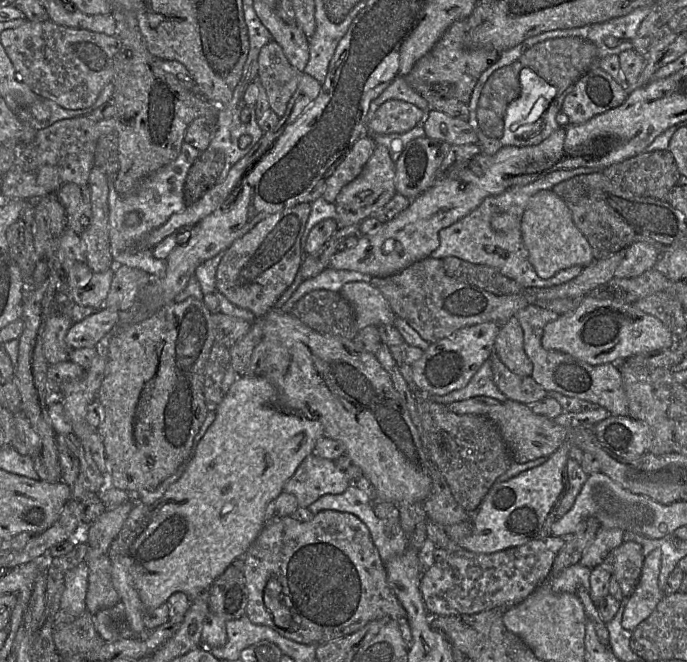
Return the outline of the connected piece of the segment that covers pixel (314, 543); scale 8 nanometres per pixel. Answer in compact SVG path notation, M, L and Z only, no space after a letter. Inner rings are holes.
M324 510L308 522L297 521L292 516L280 518L264 525L241 560L247 589L246 616L252 623L268 626L297 643L317 646L351 635L375 619L388 616L398 621L406 617L405 609L388 585L385 563L371 539L369 529L351 513ZM270 578L280 582L282 592L291 601L292 622L287 630L274 624L264 606L263 592Z

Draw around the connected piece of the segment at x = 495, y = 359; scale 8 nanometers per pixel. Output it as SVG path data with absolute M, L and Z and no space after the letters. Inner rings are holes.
M494 350L489 359L493 381L508 399L532 405L548 395L548 392L532 376L523 377L510 371Z

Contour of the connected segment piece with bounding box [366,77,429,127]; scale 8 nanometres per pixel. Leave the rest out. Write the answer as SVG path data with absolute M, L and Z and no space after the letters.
M405 77L393 80L372 102L366 117L366 127L373 118L376 110L388 100L401 100L417 106L422 110L429 110L428 102L407 83Z

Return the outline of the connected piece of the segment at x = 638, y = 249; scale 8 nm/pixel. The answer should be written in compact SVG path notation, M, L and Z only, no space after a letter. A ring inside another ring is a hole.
M635 242L625 249L625 257L615 271L614 277L634 278L653 268L660 256L659 248L646 243Z

